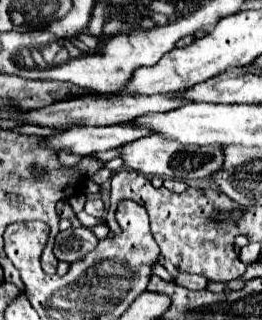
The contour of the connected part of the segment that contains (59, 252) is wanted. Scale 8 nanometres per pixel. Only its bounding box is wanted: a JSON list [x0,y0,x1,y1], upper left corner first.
[53,227,97,263]

